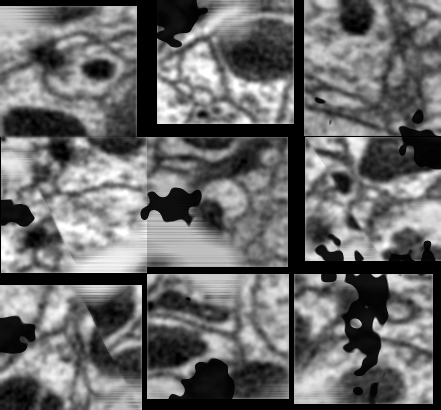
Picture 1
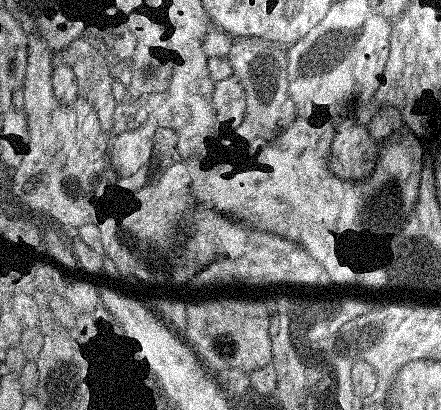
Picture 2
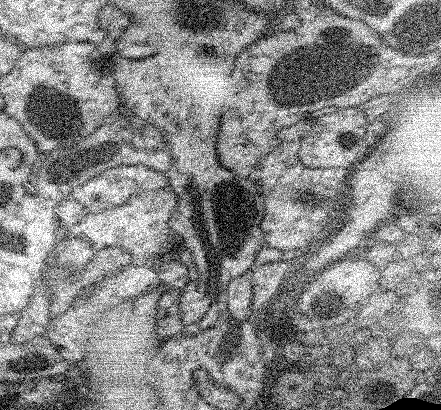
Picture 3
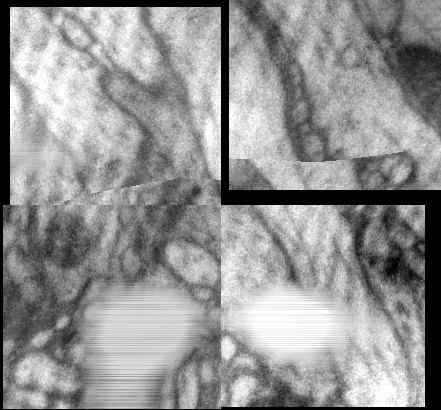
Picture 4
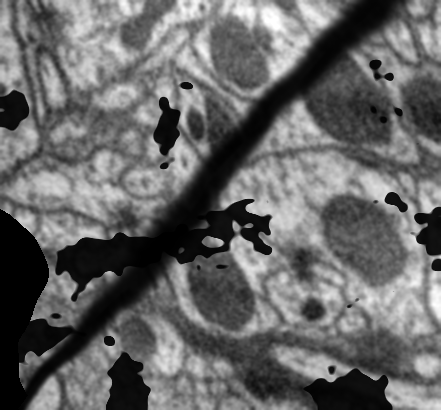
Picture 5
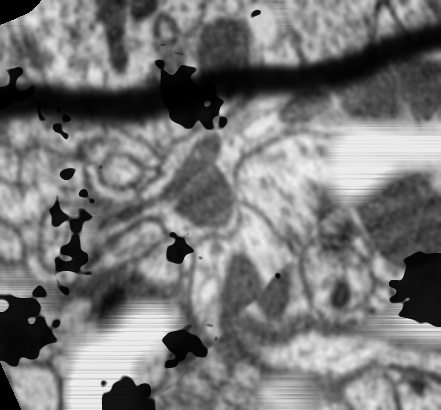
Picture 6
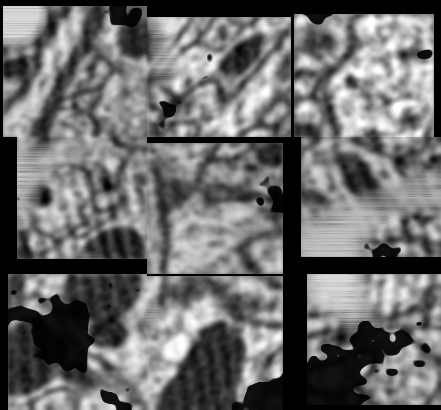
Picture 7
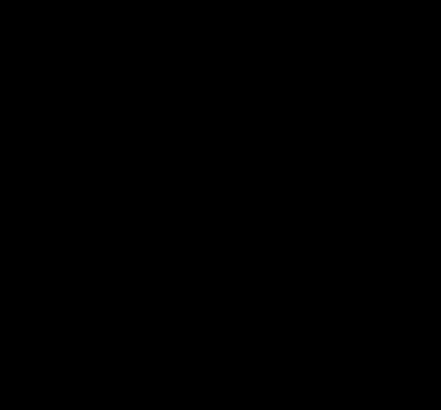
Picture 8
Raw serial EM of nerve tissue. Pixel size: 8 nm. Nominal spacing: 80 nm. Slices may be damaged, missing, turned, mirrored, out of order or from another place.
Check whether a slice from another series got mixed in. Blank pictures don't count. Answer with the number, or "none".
4

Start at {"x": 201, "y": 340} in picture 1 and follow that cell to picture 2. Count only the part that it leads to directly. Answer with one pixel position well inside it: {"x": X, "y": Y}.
{"x": 229, "y": 105}

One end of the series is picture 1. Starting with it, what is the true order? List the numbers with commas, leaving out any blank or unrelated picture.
1, 5, 6, 3, 2, 7

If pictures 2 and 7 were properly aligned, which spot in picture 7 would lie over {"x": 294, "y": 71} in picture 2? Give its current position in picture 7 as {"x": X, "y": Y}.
{"x": 320, "y": 146}

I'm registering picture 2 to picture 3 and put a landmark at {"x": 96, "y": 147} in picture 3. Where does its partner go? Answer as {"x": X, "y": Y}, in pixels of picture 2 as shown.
{"x": 274, "y": 97}

